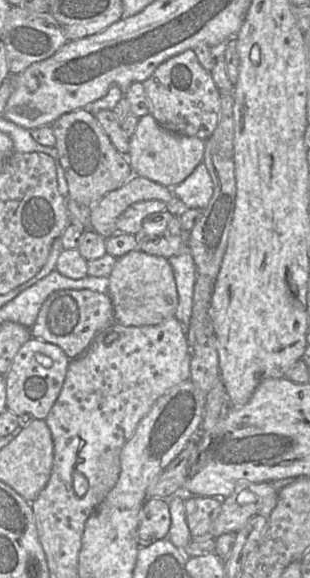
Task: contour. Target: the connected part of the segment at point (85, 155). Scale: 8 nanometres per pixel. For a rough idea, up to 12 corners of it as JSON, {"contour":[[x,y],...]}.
{"contour":[[95,114],[50,127],[67,199],[93,207],[135,175]]}

